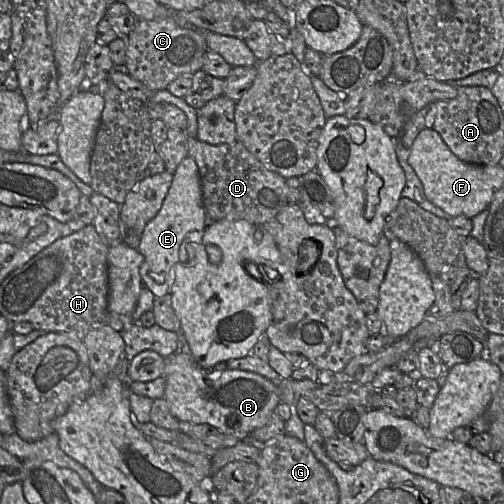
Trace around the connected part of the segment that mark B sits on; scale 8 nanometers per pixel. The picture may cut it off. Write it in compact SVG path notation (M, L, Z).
M177 351L165 358L162 376L166 381L163 397L173 416L179 421L212 425L224 434L237 436L240 441L255 429L265 425L270 415L275 412L276 406L281 402L278 386L266 377L237 369L204 369L196 363L190 352Z

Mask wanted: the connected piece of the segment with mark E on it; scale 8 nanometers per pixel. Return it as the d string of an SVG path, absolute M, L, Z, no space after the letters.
M186 156L173 174L171 186L159 212L144 228L138 247L144 257L139 271L143 287L147 287L156 297L169 294L174 264L194 264L194 243L202 243L205 217L198 166L192 157Z

